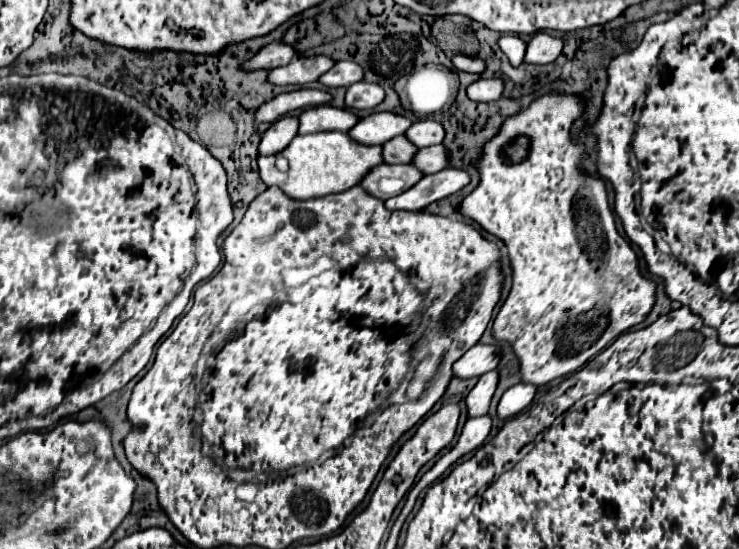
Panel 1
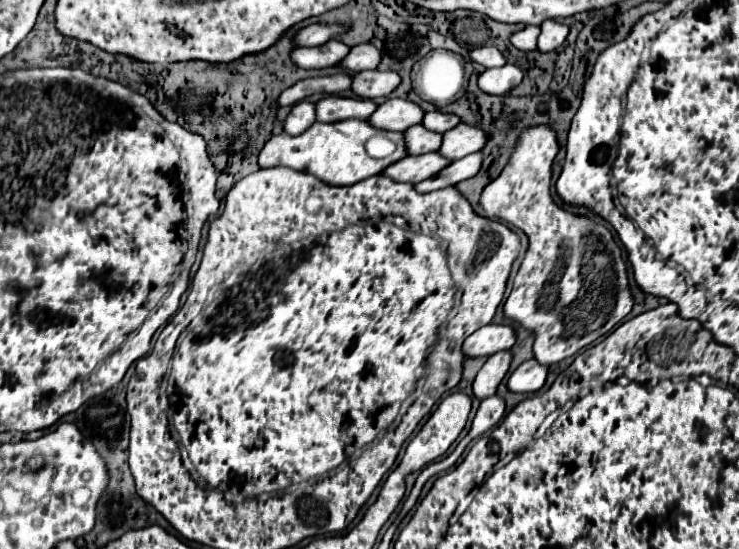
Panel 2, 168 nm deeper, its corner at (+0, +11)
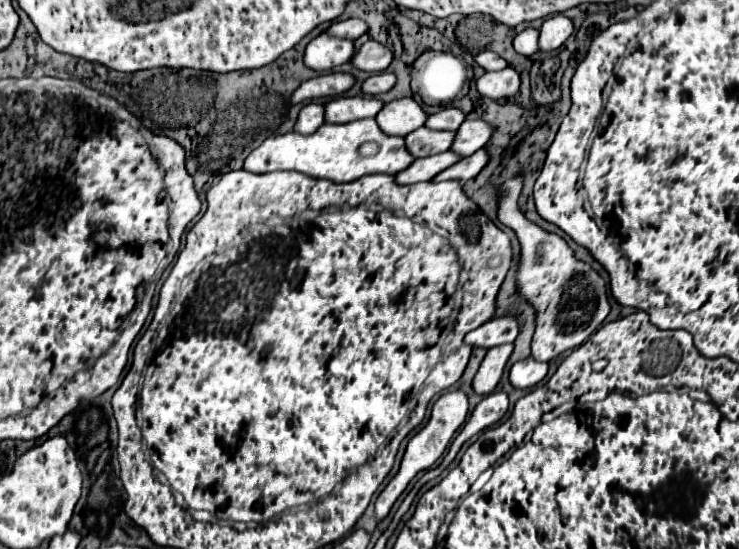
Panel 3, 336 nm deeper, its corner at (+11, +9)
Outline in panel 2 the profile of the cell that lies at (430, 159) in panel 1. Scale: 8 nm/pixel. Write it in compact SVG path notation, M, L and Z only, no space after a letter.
M459 123L457 127L443 133L439 155L443 155L449 161L455 161L469 153L479 151L483 145L485 145L485 133L479 127L469 127L465 123Z

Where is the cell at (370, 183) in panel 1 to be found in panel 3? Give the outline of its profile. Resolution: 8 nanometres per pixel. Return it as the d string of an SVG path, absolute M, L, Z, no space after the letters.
M446 151L446 153L424 157L424 159L416 159L412 163L412 167L408 167L408 171L396 175L396 181L402 183L402 185L412 185L412 183L420 183L420 181L432 181L438 173L442 173L448 167L452 167L460 159L462 157L456 155L454 151Z

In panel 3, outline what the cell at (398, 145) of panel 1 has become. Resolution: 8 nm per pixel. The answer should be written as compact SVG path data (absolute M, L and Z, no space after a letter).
M420 127L406 137L406 147L414 157L430 157L436 153L444 153L452 147L456 131L434 131L428 127Z

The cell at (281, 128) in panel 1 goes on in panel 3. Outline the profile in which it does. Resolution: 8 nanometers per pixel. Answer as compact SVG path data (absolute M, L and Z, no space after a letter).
M308 103L298 115L294 131L308 135L308 133L314 133L320 125L324 125L324 105Z

